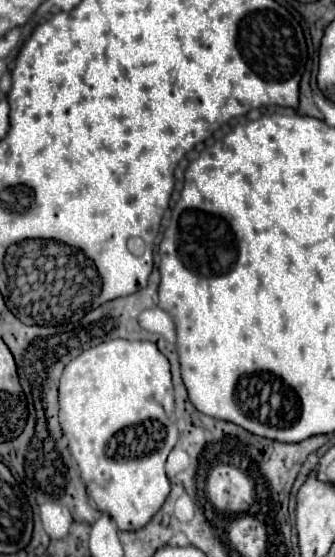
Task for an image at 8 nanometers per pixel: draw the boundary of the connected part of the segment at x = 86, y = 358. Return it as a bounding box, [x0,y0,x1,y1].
[59,339,179,531]

